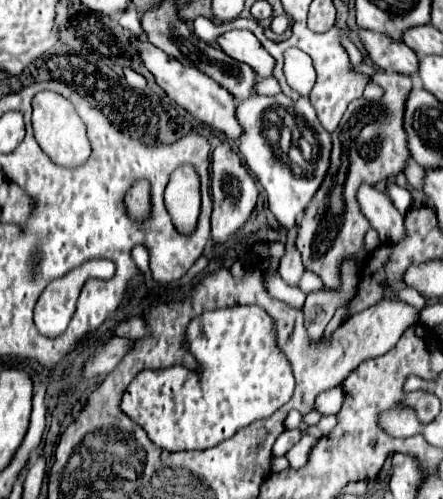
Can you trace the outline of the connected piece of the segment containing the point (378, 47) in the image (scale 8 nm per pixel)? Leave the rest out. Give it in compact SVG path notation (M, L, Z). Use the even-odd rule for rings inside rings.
M359 29L359 41L367 51L371 63L383 71L395 71L403 75L417 73L419 57L403 41L395 41L383 33Z

